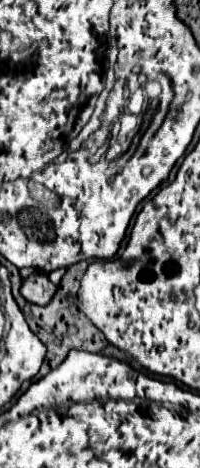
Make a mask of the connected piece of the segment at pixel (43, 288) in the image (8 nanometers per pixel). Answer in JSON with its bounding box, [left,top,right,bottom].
[21,270,57,306]

